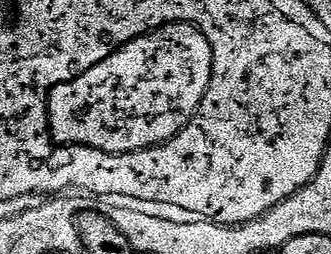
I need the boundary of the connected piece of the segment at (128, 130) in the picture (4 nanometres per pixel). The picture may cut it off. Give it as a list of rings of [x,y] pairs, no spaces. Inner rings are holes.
[[[182,22],[163,25],[130,40],[124,47],[111,49],[86,69],[57,82],[52,138],[60,147],[88,146],[105,153],[134,153],[170,141],[203,106],[211,73],[212,49],[207,37],[194,25]]]

